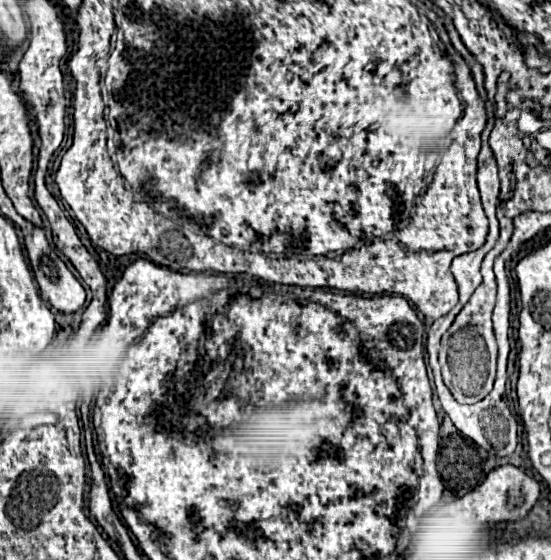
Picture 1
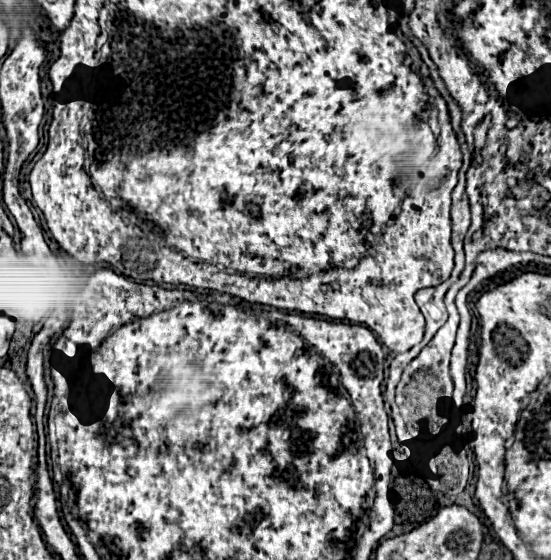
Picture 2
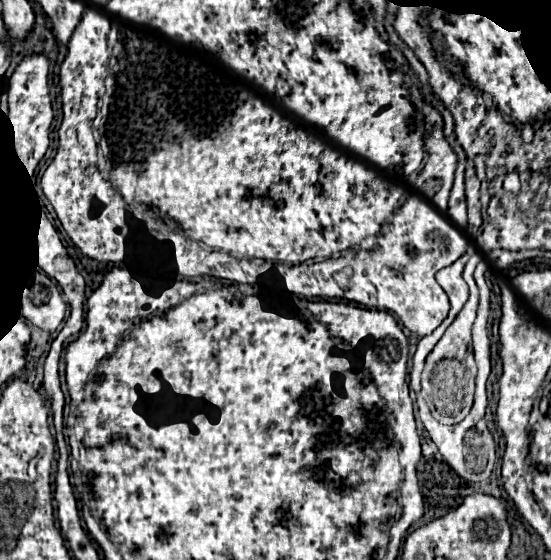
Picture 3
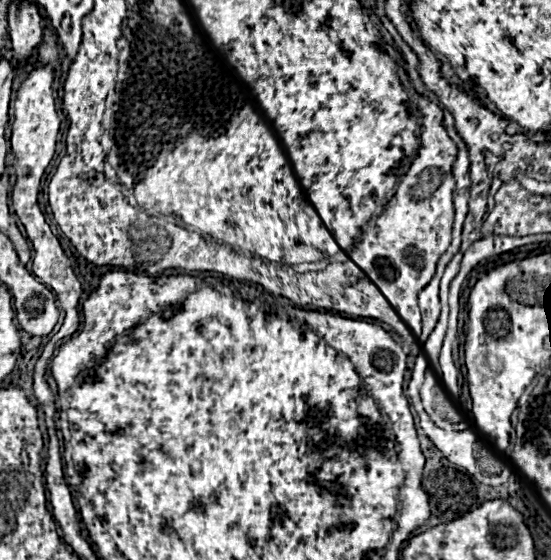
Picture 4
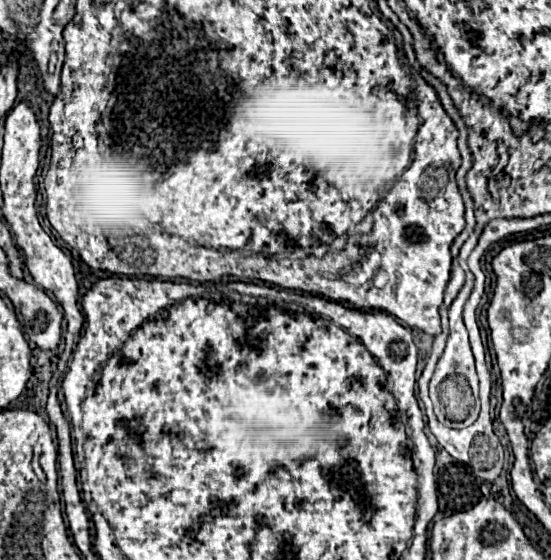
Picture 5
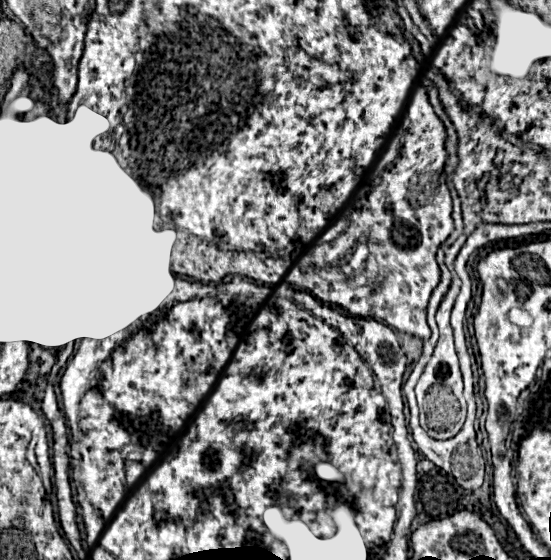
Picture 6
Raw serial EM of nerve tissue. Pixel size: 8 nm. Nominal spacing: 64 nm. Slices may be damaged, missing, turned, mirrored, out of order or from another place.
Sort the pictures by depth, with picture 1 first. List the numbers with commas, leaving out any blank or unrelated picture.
1, 2, 3, 4, 5, 6

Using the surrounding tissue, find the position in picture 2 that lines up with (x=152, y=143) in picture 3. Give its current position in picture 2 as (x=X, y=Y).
(x=139, y=148)

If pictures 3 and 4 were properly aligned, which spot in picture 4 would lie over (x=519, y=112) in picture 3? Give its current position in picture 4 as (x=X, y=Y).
(x=522, y=109)

